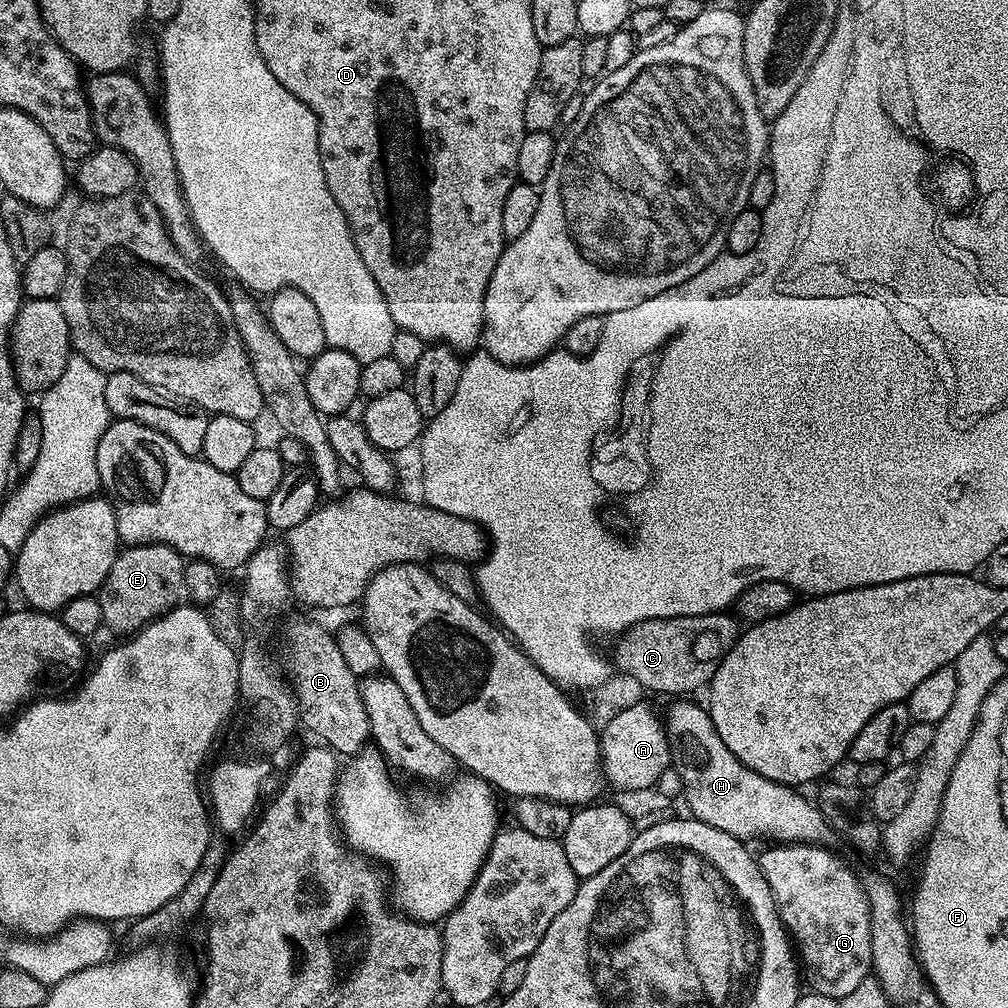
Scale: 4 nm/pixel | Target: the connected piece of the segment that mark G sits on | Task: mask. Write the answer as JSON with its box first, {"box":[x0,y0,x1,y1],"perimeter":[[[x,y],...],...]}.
{"box":[758,843,872,1001],"perimeter":[[[777,843],[776,848],[768,848],[764,853],[759,853],[758,863],[762,874],[766,878],[766,882],[770,886],[770,890],[774,894],[774,902],[776,903],[776,913],[779,914],[781,922],[784,923],[784,930],[788,933],[793,945],[795,955],[798,957],[799,967],[802,969],[803,979],[806,981],[807,987],[818,994],[826,994],[834,1001],[846,998],[846,994],[850,994],[857,988],[862,986],[862,982],[872,972],[872,939],[870,938],[870,918],[868,917],[868,895],[864,893],[864,885],[859,875],[852,873],[852,868],[840,856],[835,856],[828,846],[818,844],[782,844]]]}

